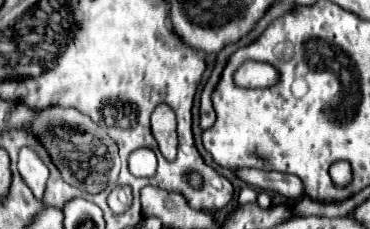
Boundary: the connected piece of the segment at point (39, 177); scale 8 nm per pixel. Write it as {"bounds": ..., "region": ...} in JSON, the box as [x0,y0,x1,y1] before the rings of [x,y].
{"bounds":[17,149,49,199],"region":[[[21,149],[17,169],[19,169],[25,185],[31,189],[37,199],[41,199],[44,196],[49,170],[43,165],[43,161],[37,157],[37,153],[31,149]]]}

